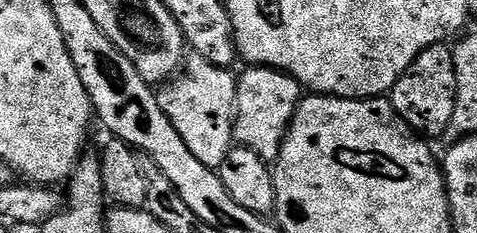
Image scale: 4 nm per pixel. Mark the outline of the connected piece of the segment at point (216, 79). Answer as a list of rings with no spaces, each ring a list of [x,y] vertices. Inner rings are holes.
[[[200,58],[194,61],[157,92],[157,101],[163,106],[163,114],[171,118],[171,126],[179,130],[179,138],[187,142],[191,154],[195,154],[203,166],[217,170],[235,146],[233,117],[237,115],[237,76],[228,68],[216,68]]]

